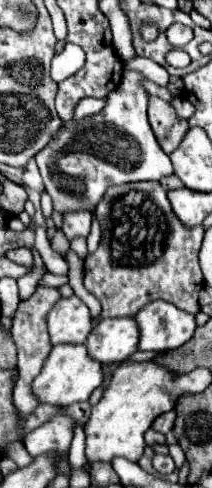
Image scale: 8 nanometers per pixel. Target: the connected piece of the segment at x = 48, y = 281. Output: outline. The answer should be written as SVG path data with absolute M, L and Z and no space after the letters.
M46 272L44 278L40 280L40 284L44 284L44 286L52 286L52 288L60 288L60 286L68 284L68 276L56 276L56 274Z

